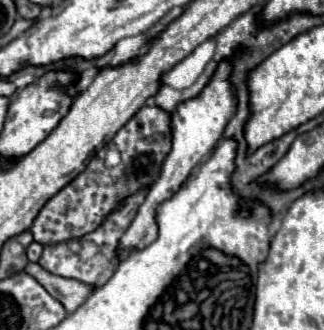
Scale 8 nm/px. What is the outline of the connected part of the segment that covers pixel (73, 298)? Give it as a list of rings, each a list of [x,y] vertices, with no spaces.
[[[29,262],[25,266],[25,272],[35,276],[45,286],[45,290],[65,306],[67,312],[77,310],[87,300],[87,296],[95,290],[91,284],[81,284],[79,280],[73,280],[73,278],[55,276],[55,274],[43,270],[35,262]]]

